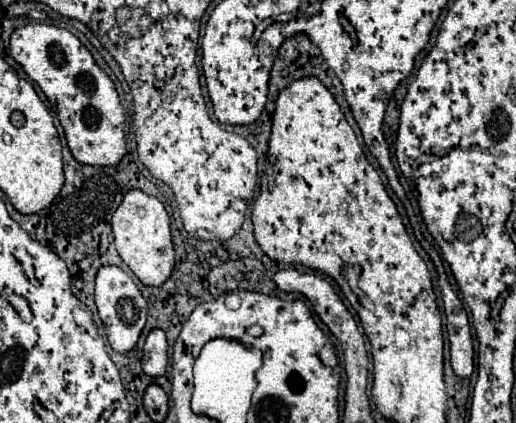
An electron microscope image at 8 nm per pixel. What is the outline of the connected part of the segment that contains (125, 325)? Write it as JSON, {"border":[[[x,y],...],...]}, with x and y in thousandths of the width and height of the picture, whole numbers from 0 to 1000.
{"border":[[[198,629],[186,648],[186,728],[202,761],[209,809],[225,832],[248,832],[264,818],[283,766],[283,709],[260,662],[229,629]]]}

